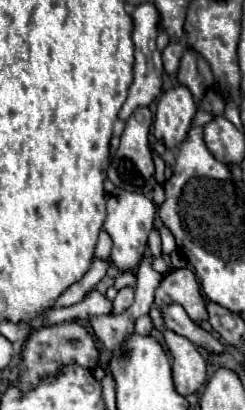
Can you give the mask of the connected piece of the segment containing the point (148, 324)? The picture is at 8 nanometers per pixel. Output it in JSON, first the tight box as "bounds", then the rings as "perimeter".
{"bounds":[134,314,154,334],"perimeter":[[[148,314],[140,316],[140,318],[134,322],[134,332],[136,332],[136,334],[150,334],[152,328],[154,328],[154,324],[152,324],[152,318],[150,318]]]}

